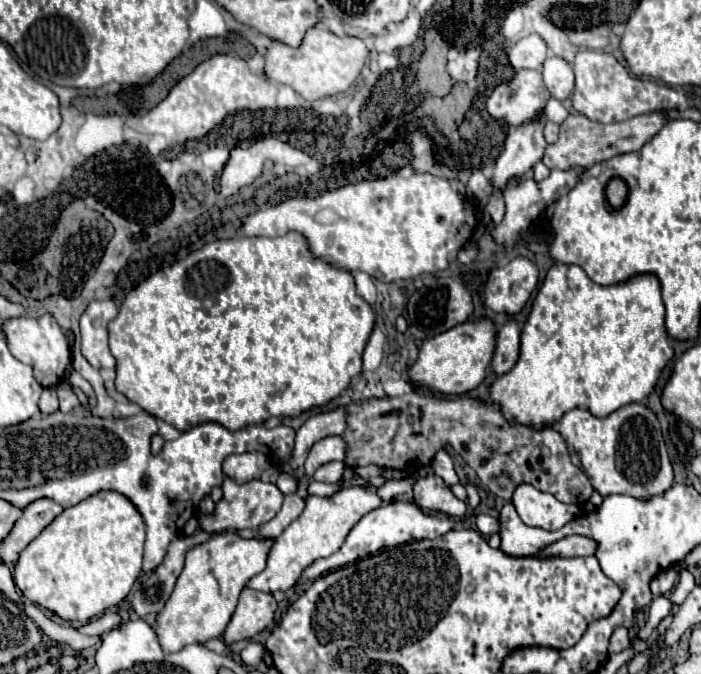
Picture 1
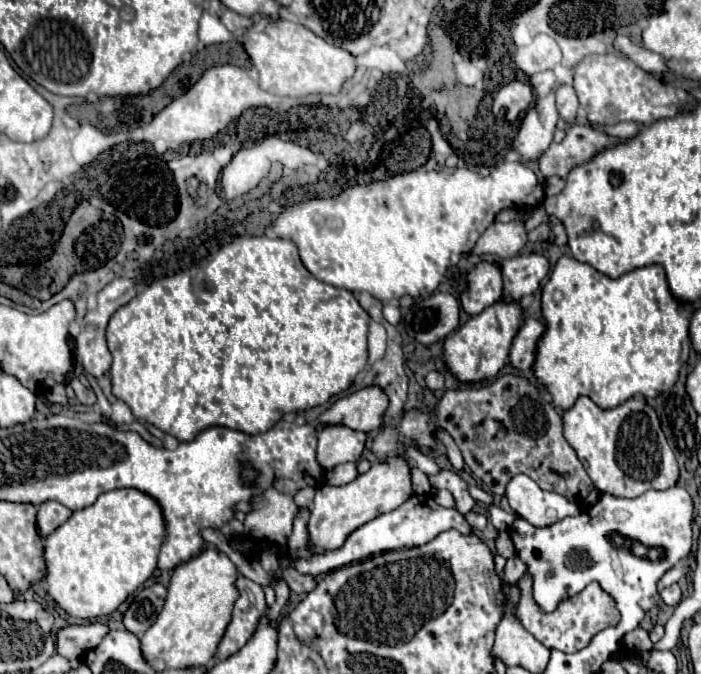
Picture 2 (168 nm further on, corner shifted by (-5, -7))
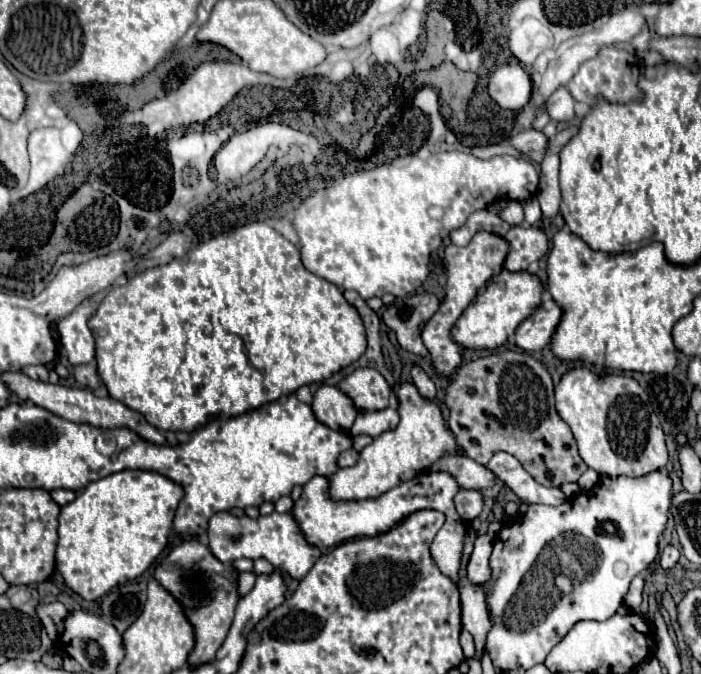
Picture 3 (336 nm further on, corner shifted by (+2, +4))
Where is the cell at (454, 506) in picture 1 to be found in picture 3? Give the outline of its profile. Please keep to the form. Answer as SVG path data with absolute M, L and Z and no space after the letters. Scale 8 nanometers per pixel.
M466 455L442 457L430 469L444 469L444 471L452 473L456 477L456 481L460 481L462 489L484 489L484 487L492 487L496 483L496 475L488 467L476 463L474 459L470 459Z

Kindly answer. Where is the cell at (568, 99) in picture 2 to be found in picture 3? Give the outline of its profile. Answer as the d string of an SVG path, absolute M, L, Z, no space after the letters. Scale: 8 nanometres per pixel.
M560 87L550 95L550 99L546 101L546 111L556 123L568 123L574 119L574 99L566 87Z

